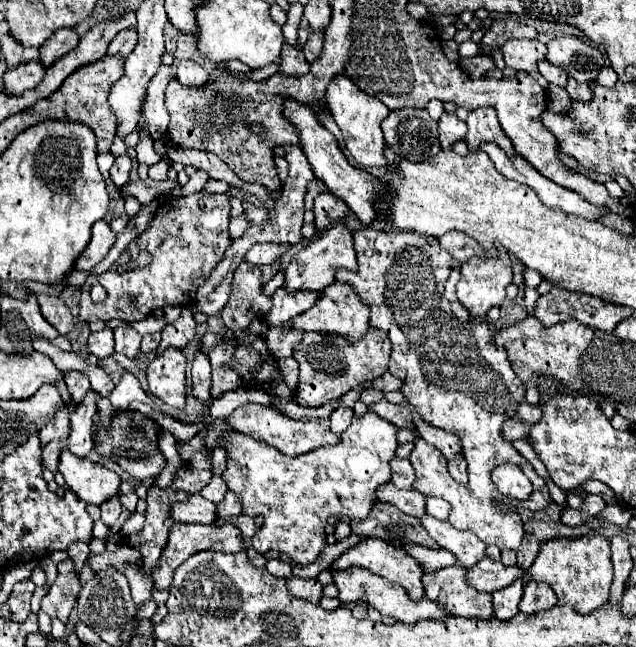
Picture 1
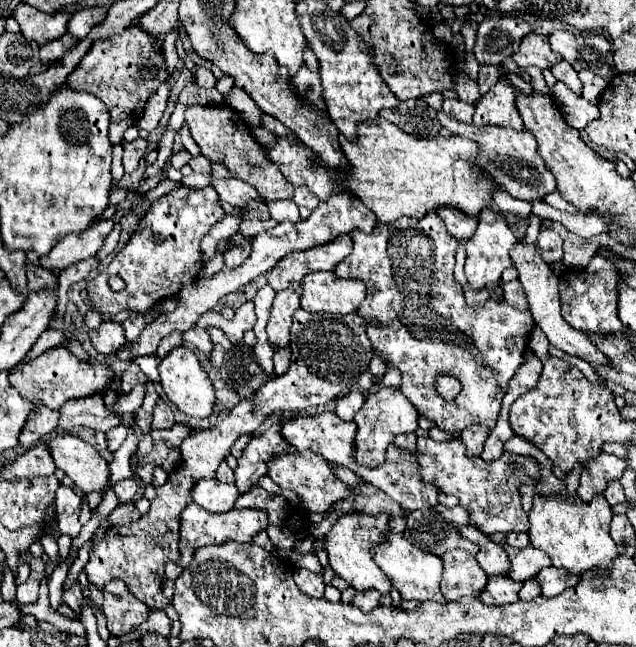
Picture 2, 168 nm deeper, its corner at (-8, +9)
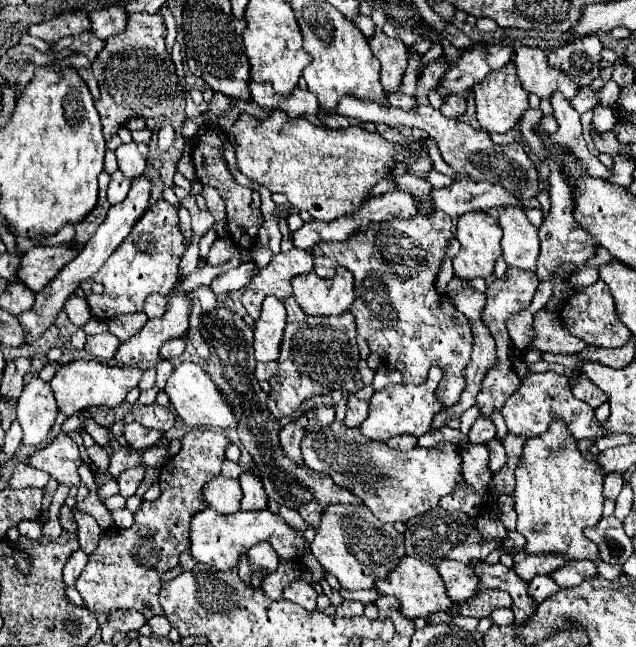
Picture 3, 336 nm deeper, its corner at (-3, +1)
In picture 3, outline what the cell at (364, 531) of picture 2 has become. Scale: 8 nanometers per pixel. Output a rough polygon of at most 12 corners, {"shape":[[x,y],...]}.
{"shape":[[329,504],[311,552],[345,590],[375,588],[405,556],[369,508]]}

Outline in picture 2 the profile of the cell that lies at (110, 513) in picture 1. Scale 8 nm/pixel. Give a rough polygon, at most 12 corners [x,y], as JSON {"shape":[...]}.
{"shape":[[120,480],[112,486],[120,504],[134,498],[136,482]]}

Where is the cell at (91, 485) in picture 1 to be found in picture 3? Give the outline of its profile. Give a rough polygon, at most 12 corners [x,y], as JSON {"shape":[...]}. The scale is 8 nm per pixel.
{"shape":[[67,434],[35,450],[29,464],[79,486],[81,456]]}

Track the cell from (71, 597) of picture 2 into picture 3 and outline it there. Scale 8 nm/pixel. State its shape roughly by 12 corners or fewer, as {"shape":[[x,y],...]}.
{"shape":[[83,550],[67,560],[63,570],[65,584],[75,584],[87,564]]}

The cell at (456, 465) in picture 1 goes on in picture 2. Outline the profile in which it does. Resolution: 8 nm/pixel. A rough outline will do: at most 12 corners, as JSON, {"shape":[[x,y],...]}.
{"shape":[[482,426],[462,430],[466,456],[480,456],[488,430]]}

